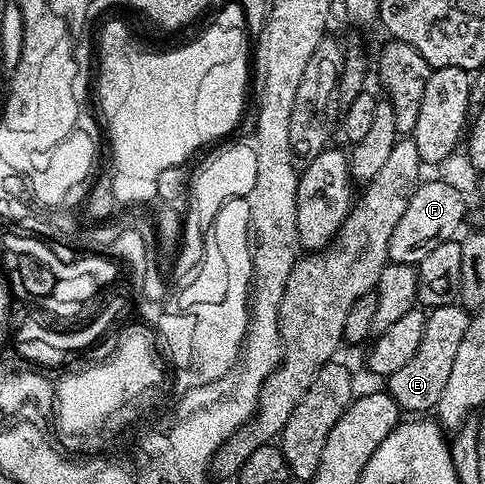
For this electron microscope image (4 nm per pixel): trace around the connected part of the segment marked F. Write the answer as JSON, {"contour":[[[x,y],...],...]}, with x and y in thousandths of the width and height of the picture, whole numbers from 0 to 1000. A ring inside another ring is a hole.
{"contour":[[[866,374],[852,405],[843,405],[843,421],[835,428],[827,455],[819,455],[819,471],[810,471],[810,488],[802,488],[800,535],[819,545],[856,550],[876,537],[893,512],[932,498],[957,473],[955,448],[961,442],[963,426],[942,386],[928,384],[922,376]]]}

